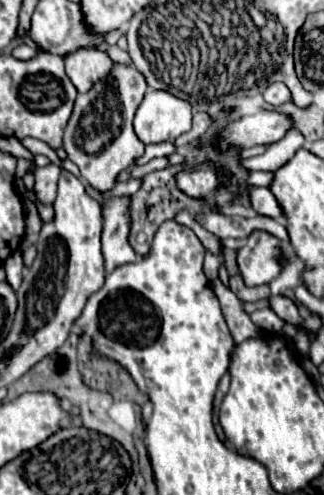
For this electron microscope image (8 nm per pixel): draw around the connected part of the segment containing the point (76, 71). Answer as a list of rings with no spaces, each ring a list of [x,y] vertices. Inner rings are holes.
[[[83,48],[65,58],[67,76],[79,92],[89,92],[95,82],[111,72],[113,66],[115,62],[107,56],[107,52],[97,48]]]

